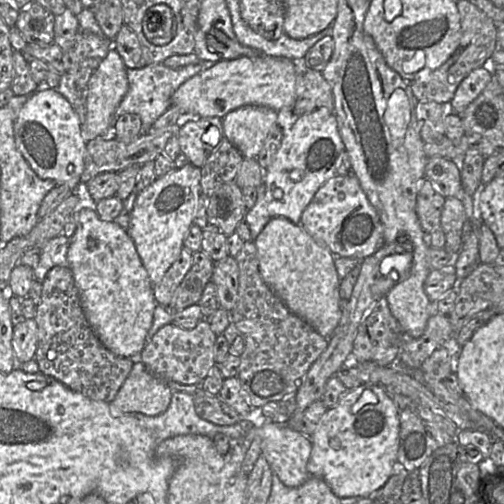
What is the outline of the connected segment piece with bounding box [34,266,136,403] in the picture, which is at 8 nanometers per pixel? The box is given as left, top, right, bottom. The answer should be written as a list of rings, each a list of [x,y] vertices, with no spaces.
[[[54,266],[48,271],[42,282],[41,297],[36,305],[34,320],[37,324],[37,349],[34,359],[39,370],[72,391],[81,393],[92,400],[110,403],[128,377],[136,358],[117,356],[98,340],[85,318],[79,293],[68,266]]]

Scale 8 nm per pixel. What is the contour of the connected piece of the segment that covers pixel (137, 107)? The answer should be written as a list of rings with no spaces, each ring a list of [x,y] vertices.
[[[213,62],[188,64],[180,68],[170,68],[163,64],[149,64],[143,68],[127,68],[128,90],[115,112],[115,123],[124,113],[137,114],[141,119],[141,134],[146,134],[152,129],[153,123],[164,114],[171,104],[173,93],[185,81],[198,74],[205,68],[211,67]]]

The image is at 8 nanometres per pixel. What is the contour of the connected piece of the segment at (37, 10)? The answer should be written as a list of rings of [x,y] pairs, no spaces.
[[[37,2],[20,10],[16,27],[27,43],[50,45],[54,43],[55,15]]]

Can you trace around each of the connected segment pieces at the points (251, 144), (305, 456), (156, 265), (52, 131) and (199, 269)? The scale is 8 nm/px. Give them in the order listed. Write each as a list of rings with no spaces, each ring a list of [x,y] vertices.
[[[242,106],[222,118],[224,137],[244,158],[257,158],[277,118],[277,111],[270,108]]]
[[[267,420],[261,427],[251,427],[245,440],[242,441],[251,442],[255,437],[261,439],[261,454],[267,460],[272,472],[285,486],[298,487],[310,477],[307,470],[307,463],[312,450],[310,437],[290,428],[287,424],[277,424],[271,420]]]
[[[188,163],[158,177],[136,197],[127,232],[135,244],[152,285],[162,280],[180,255],[201,194],[200,179],[200,168]]]
[[[43,83],[30,94],[14,122],[18,150],[41,179],[51,179],[57,185],[67,185],[72,192],[81,182],[86,143],[81,135],[81,120],[69,101],[57,90]]]
[[[204,251],[193,252],[191,268],[173,294],[169,306],[172,312],[180,311],[199,302],[206,284],[211,281],[214,264],[215,262]]]

